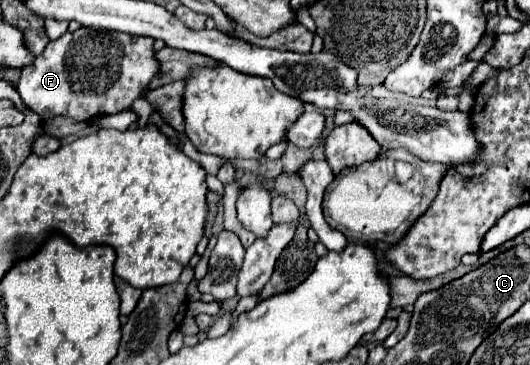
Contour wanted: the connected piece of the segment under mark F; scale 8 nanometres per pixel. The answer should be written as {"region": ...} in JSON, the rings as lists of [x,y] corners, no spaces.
{"region":[[[80,27],[74,33],[66,33],[56,41],[50,41],[42,55],[34,59],[32,65],[22,69],[22,77],[18,83],[18,93],[28,109],[32,109],[40,119],[48,121],[56,115],[70,115],[76,121],[88,121],[98,115],[114,115],[130,109],[132,101],[142,97],[144,87],[150,83],[152,75],[156,75],[156,57],[154,57],[154,39],[136,37],[116,31]]]}

